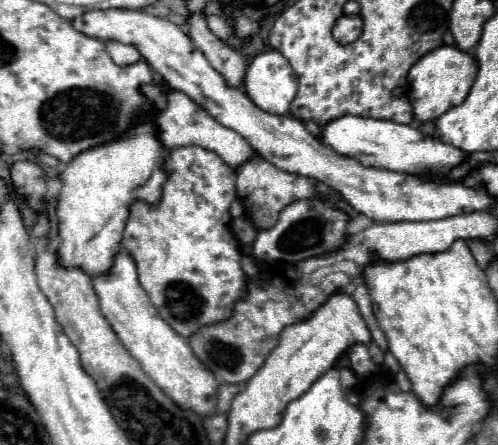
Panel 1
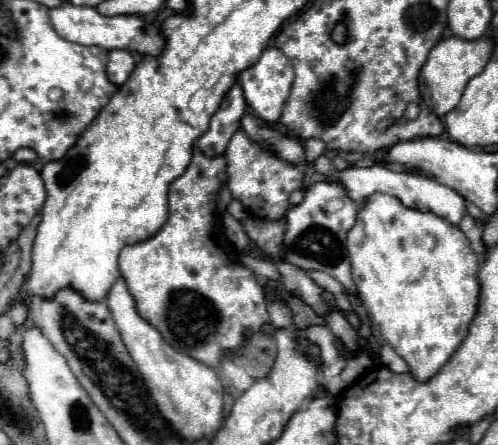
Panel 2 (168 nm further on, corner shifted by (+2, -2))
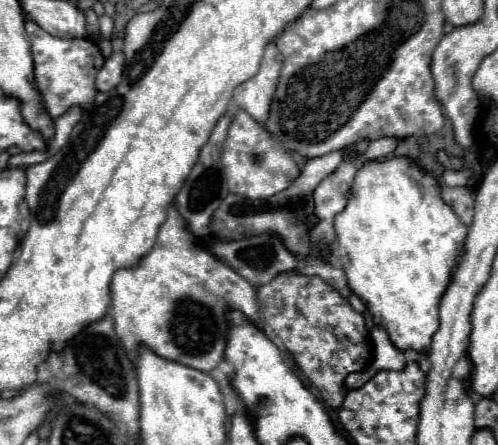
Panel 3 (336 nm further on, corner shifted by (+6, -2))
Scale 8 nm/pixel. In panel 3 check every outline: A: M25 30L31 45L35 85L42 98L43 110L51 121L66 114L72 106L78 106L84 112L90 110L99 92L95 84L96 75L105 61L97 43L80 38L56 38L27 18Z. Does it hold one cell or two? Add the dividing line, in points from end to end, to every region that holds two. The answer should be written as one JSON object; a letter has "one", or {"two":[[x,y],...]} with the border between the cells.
{"A":"one"}

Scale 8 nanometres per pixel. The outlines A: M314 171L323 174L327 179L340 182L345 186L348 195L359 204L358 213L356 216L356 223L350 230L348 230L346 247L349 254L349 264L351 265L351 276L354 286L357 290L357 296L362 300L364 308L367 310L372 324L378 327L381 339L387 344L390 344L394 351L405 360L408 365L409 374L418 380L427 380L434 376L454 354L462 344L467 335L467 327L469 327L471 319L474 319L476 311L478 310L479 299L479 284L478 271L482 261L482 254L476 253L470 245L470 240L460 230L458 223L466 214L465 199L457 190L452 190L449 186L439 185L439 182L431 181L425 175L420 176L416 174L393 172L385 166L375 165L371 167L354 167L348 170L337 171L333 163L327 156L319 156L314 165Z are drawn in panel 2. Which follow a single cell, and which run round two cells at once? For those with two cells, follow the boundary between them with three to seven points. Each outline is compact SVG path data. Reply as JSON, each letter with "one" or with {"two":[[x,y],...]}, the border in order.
{"A":{"two":[[359,205],[372,193],[390,193],[408,207],[433,212],[457,225]]}}

